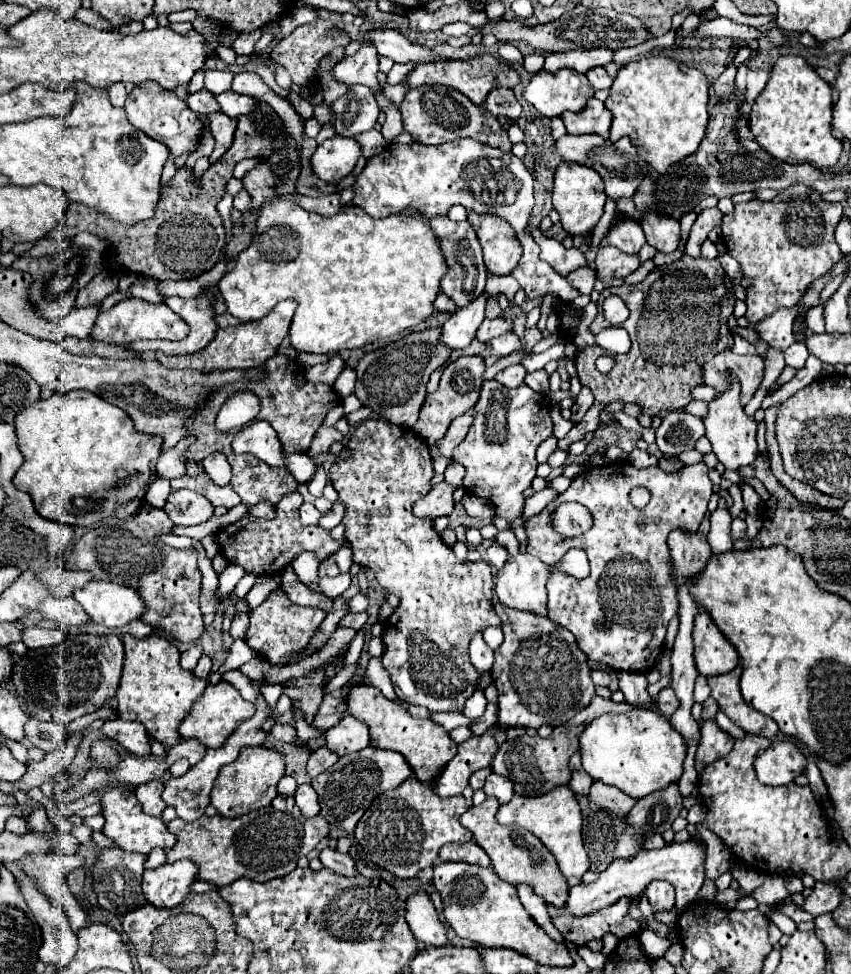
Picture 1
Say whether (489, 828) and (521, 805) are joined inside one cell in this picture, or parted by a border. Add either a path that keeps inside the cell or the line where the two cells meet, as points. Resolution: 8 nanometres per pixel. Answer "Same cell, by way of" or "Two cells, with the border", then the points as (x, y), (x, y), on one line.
Two cells, with the border (501, 805), (496, 814), (497, 821), (503, 825), (524, 827), (526, 830), (529, 830), (555, 856), (559, 869), (562, 871), (563, 874)

